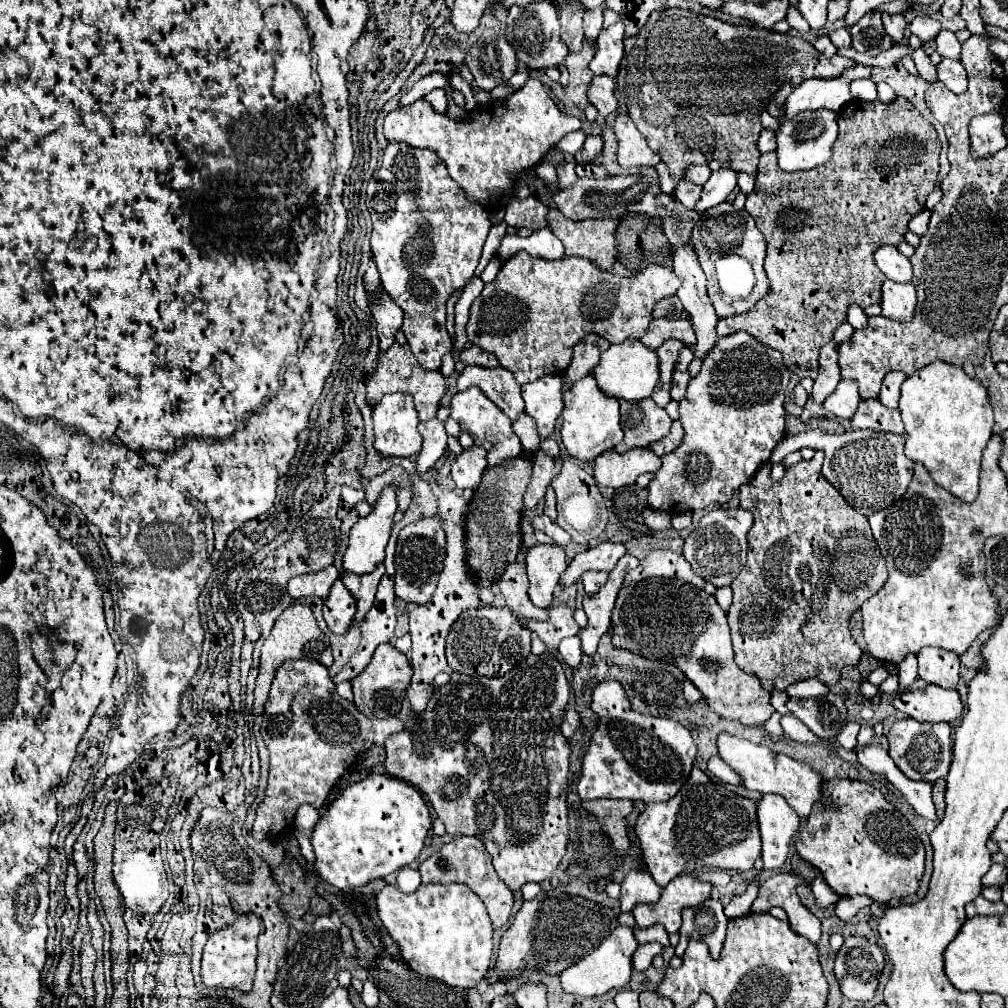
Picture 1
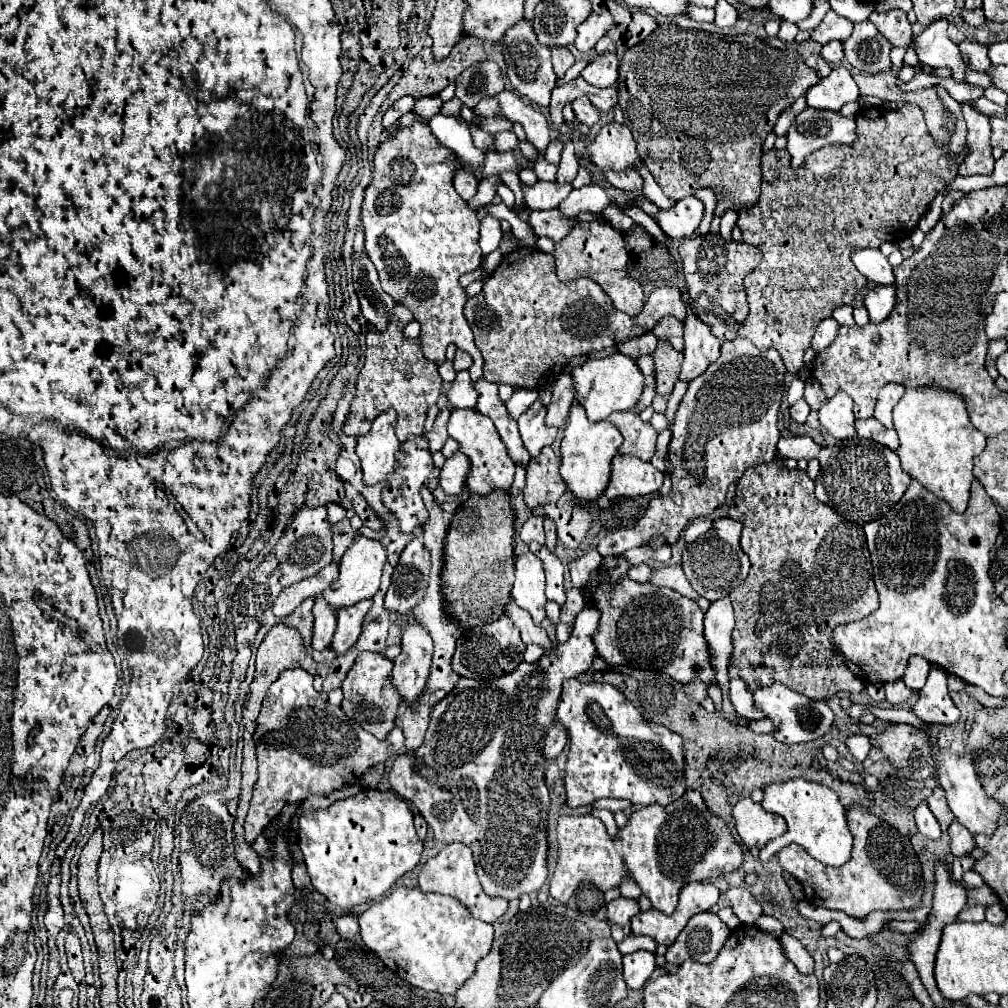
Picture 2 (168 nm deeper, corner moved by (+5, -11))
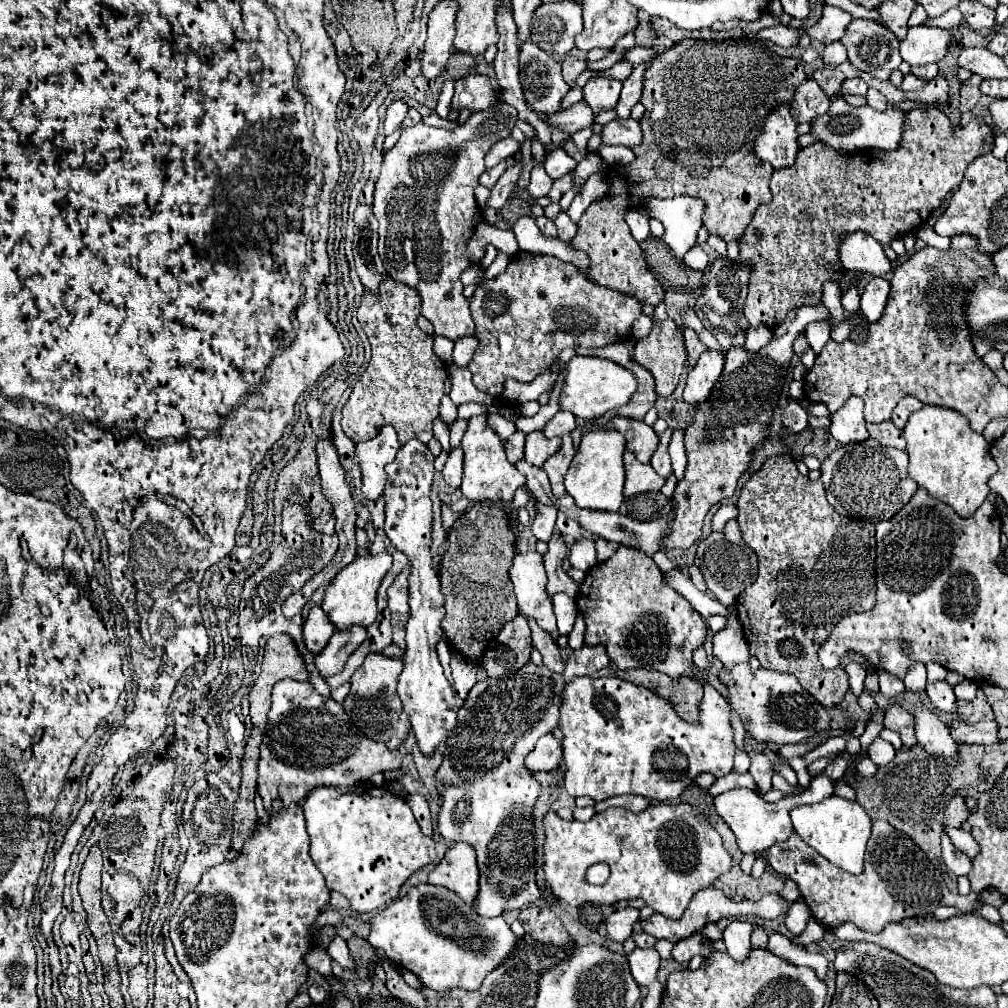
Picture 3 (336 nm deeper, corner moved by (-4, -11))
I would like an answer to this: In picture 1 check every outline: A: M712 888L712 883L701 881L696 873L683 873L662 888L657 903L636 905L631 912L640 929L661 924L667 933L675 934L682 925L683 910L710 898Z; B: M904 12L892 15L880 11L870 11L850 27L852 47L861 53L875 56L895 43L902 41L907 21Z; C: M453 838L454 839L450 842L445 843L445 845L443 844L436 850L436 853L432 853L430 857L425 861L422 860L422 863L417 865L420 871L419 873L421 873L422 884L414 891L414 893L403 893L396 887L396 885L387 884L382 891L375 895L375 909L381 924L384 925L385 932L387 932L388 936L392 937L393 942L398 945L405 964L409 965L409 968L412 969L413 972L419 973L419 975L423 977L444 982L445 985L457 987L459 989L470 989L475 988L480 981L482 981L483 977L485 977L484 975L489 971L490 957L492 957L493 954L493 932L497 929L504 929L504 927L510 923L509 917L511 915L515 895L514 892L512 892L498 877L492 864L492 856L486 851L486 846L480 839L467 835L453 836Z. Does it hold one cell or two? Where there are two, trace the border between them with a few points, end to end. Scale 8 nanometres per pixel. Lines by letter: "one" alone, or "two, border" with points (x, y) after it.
A: one
B: two, border (881, 14), (880, 18), (883, 29), (896, 42)
C: two, border (422, 884), (429, 882), (464, 883), (482, 901), (495, 929)

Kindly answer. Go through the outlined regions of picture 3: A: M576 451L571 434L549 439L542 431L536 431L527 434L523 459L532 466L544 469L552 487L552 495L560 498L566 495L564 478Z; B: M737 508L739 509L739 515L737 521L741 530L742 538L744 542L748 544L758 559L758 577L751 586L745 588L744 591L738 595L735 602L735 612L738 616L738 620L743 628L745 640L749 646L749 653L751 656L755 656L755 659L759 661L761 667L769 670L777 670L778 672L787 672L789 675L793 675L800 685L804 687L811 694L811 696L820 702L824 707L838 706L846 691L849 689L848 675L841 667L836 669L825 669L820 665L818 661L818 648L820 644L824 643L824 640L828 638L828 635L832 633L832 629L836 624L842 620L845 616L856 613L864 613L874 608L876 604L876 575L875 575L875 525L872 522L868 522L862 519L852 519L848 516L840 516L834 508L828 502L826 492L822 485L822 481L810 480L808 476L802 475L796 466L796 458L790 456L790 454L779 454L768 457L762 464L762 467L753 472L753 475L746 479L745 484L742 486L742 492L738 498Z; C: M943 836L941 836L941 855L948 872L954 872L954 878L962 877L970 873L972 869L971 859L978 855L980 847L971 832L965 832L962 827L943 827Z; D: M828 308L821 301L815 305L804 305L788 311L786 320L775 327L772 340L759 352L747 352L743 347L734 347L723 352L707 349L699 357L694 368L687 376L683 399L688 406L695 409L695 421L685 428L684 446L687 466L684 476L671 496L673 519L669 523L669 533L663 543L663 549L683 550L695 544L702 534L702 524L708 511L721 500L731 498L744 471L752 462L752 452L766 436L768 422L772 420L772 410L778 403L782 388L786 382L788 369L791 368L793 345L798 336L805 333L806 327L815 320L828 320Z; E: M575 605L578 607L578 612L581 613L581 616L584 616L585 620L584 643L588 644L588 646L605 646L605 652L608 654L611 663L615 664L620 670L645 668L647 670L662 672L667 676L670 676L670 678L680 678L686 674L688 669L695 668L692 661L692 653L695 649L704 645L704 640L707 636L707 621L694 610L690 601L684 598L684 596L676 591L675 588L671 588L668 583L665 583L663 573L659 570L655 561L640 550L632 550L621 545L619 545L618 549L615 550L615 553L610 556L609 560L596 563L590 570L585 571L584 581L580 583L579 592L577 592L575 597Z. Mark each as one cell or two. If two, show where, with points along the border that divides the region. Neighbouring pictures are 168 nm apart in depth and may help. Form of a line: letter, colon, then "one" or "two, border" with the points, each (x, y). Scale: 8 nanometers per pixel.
A: two, border (561, 437), (559, 447), (543, 464), (543, 467)
B: one
C: two, border (944, 831), (949, 840), (960, 851), (971, 858)
D: two, border (725, 355), (719, 378), (710, 392), (709, 398), (694, 408)
E: one

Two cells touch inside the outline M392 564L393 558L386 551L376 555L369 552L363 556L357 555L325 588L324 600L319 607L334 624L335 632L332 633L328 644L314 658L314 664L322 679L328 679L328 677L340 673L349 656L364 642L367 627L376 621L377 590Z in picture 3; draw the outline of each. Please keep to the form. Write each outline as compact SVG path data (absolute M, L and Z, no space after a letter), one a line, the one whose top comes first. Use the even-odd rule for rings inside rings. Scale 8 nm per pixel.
M369 552L357 557L343 568L336 578L327 585L324 600L319 604L335 629L348 630L353 626L370 627L377 617L377 590L390 570L393 558L390 553L382 552L376 555Z
M353 626L348 630L335 629L328 644L314 658L314 664L322 679L340 673L349 656L364 642L366 635L367 628L360 626Z

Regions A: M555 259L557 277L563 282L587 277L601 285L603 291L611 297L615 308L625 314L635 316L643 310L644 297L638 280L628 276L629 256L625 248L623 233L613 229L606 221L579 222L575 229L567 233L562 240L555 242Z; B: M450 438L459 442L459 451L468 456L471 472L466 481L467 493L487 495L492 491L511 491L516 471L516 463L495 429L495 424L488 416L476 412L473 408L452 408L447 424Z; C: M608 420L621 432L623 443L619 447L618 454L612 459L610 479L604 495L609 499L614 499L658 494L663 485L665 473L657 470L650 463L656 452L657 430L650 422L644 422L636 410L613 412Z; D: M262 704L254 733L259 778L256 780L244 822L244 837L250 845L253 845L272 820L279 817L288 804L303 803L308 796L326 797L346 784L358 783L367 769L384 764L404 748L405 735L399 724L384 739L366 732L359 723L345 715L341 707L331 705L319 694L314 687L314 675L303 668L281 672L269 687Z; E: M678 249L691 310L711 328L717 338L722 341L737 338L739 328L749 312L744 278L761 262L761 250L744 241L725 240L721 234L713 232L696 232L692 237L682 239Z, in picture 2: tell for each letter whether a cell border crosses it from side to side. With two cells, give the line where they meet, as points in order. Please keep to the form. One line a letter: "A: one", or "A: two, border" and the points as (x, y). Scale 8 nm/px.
A: one
B: one
C: two, border (618, 453), (634, 455), (649, 462)
D: one
E: one

